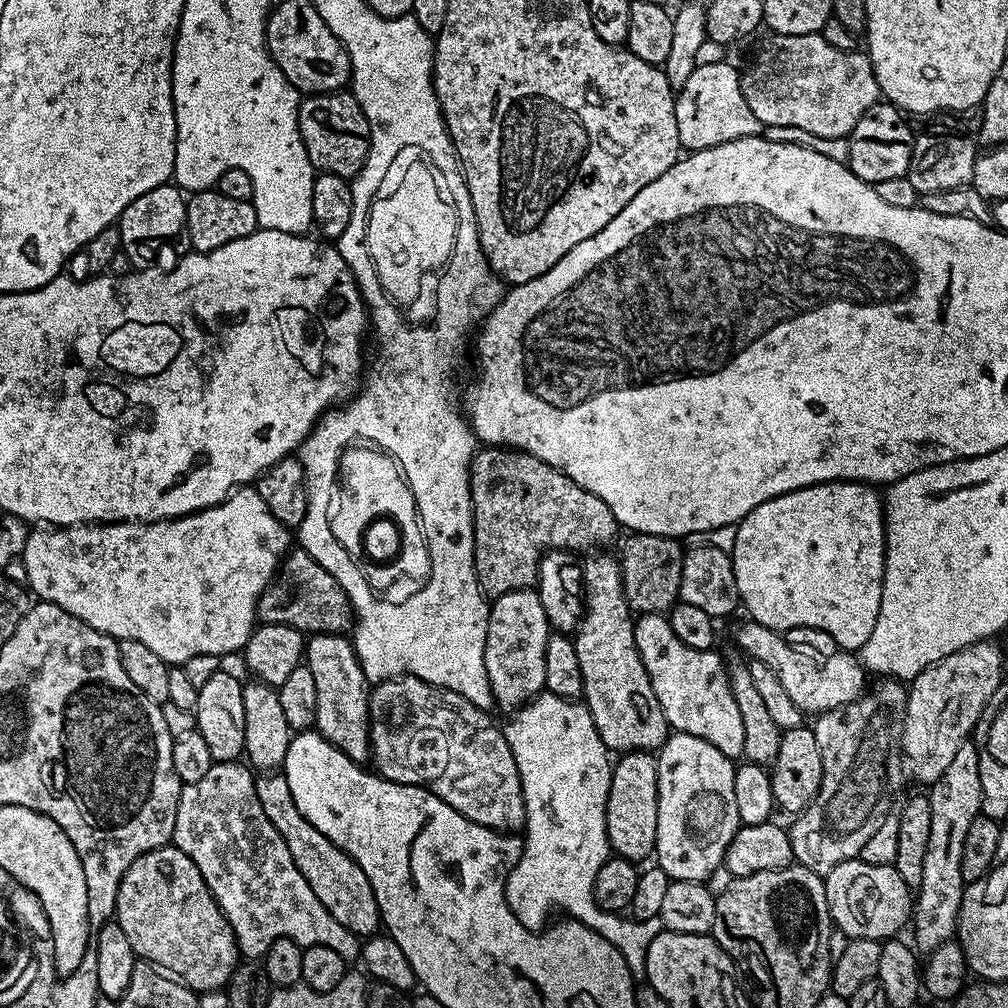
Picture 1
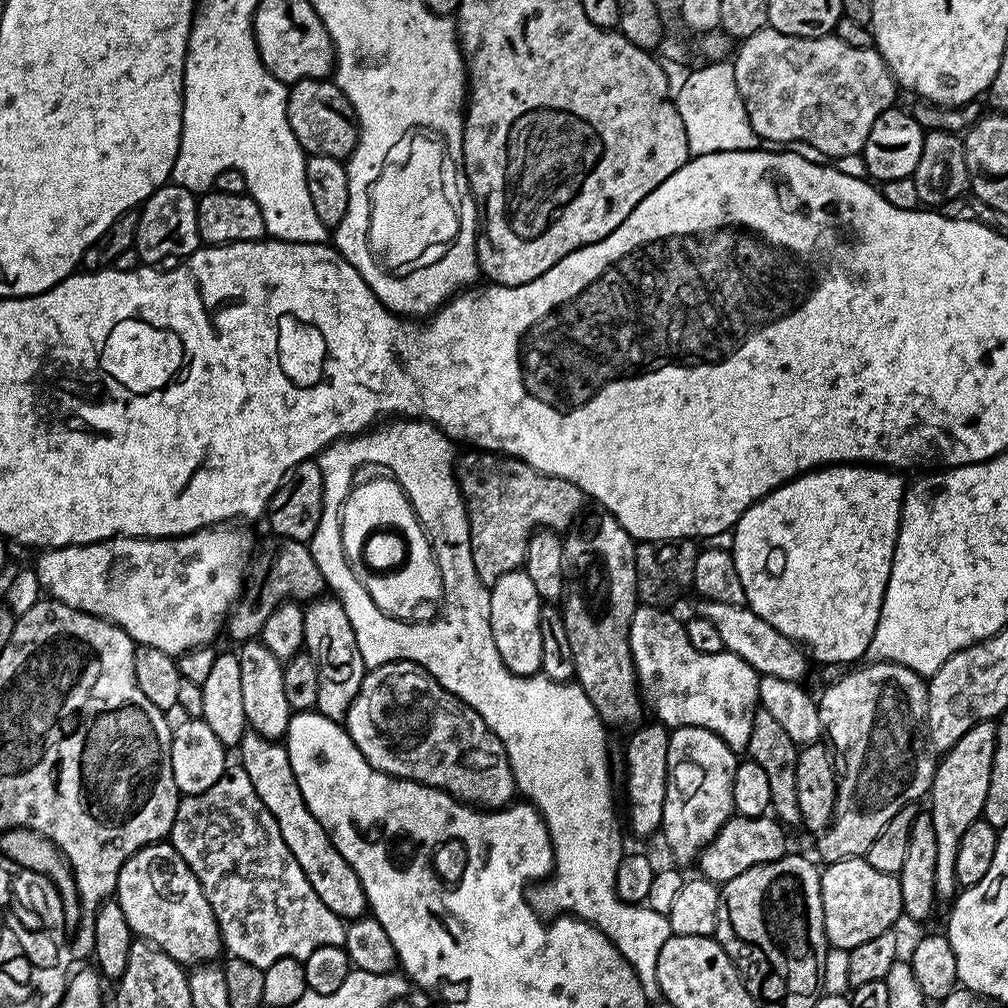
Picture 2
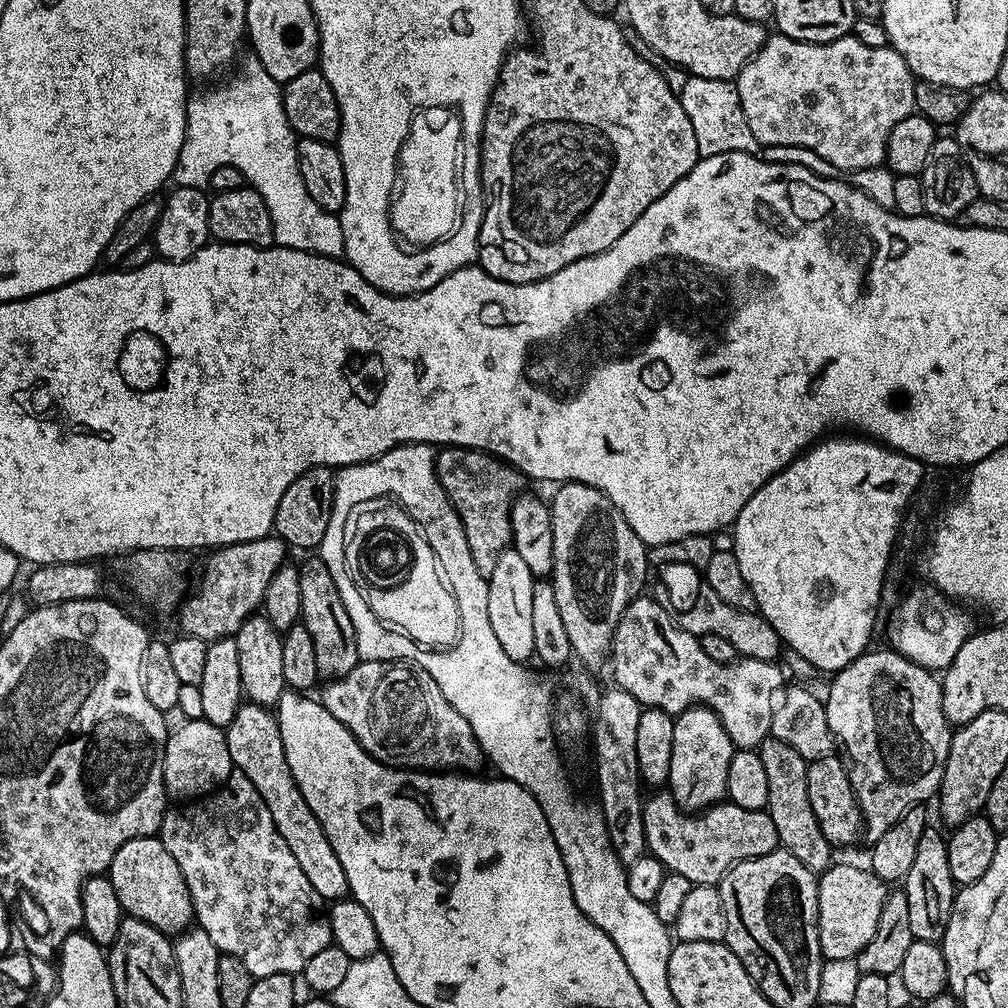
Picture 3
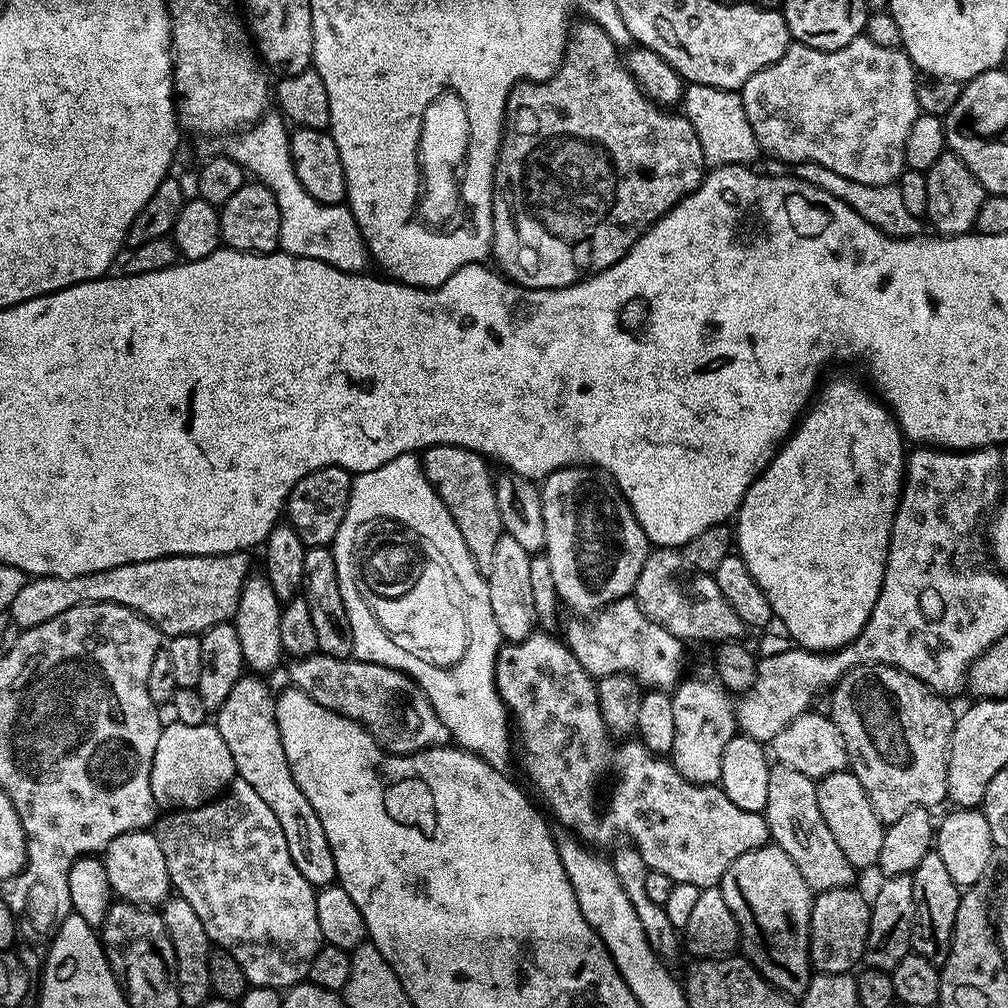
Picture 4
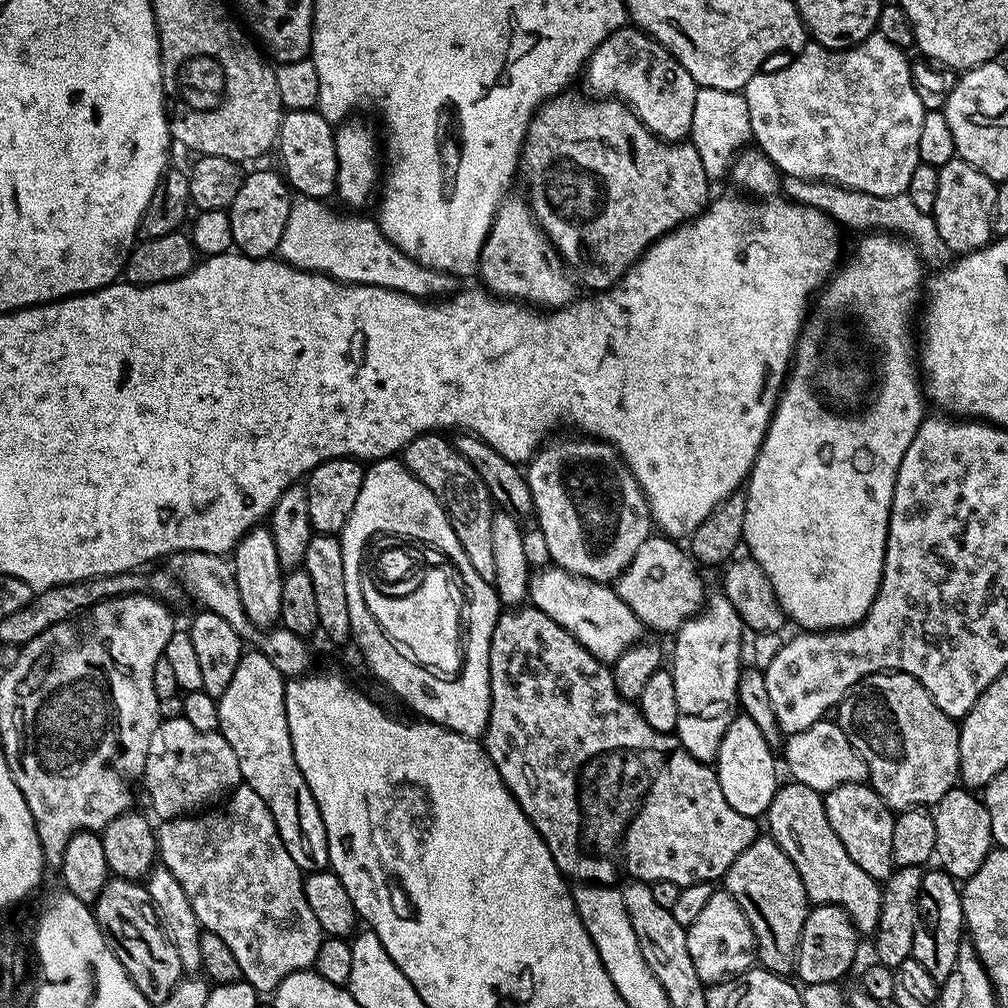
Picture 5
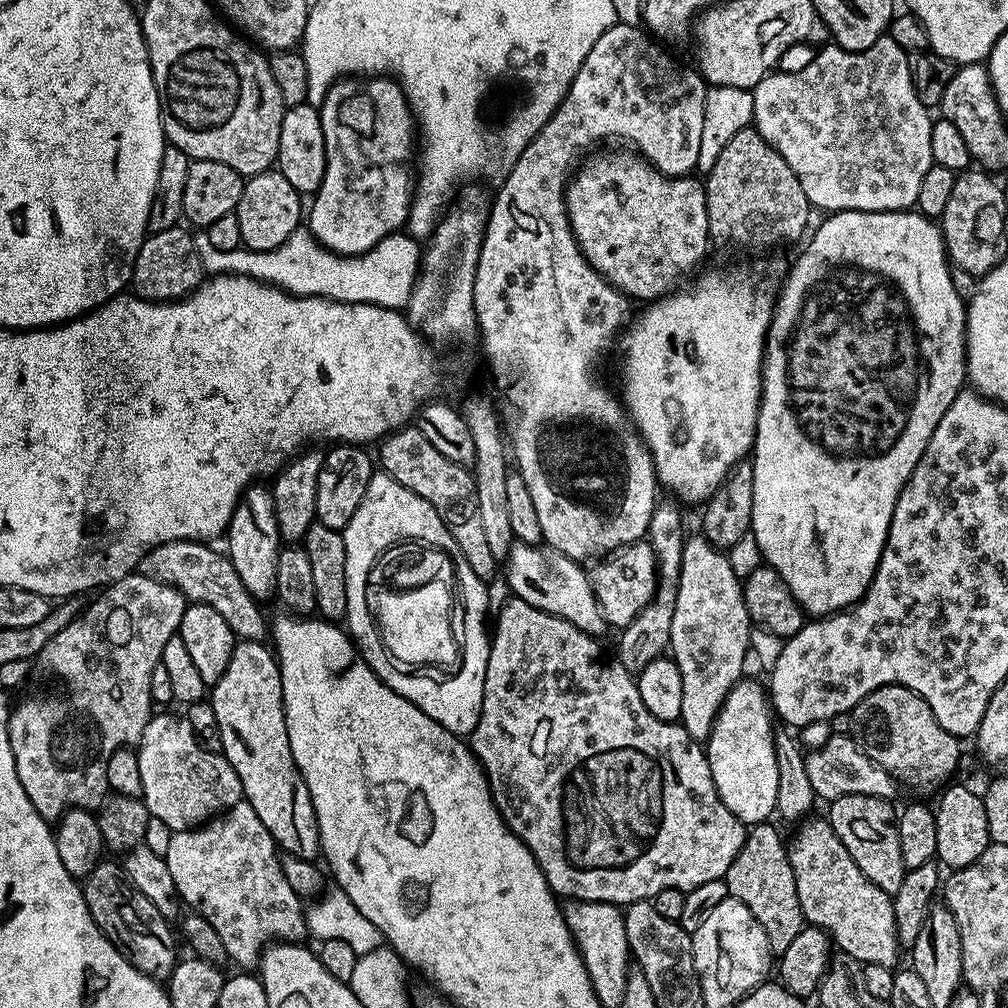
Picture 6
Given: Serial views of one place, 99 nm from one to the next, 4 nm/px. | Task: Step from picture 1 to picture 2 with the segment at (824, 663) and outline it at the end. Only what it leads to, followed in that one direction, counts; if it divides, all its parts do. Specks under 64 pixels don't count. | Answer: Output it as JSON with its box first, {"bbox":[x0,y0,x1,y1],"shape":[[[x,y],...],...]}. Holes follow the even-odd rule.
{"bbox":[698,600,810,682],"shape":[[[704,600],[698,608],[699,615],[710,618],[710,622],[714,622],[714,627],[718,629],[718,635],[722,637],[725,649],[734,654],[738,654],[738,658],[742,658],[742,662],[746,662],[761,676],[773,676],[774,678],[786,678],[786,682],[800,682],[805,678],[808,672],[808,664],[810,665],[810,656],[801,645],[795,640],[786,638],[786,634],[778,634],[778,630],[774,630],[774,626],[770,626],[770,622],[762,622],[762,618],[758,618],[758,614],[754,614],[747,606],[730,606],[726,602],[714,602],[713,600]]]}

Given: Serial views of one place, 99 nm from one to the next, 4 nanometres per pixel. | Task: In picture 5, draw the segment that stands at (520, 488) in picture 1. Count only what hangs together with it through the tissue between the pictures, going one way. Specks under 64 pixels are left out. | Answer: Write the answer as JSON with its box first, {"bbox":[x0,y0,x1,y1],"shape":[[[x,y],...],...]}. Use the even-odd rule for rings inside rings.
{"bbox":[402,432,495,584],"shape":[[[434,432],[415,436],[405,446],[402,459],[404,465],[416,475],[418,482],[422,482],[422,486],[426,486],[426,490],[430,490],[434,494],[434,498],[438,498],[438,502],[446,510],[446,514],[454,526],[454,534],[458,534],[458,542],[462,542],[462,550],[466,550],[466,558],[470,558],[470,562],[474,565],[474,571],[480,577],[486,578],[486,582],[495,584],[494,554],[490,546],[490,522],[494,515],[492,496],[488,493],[486,482],[482,482],[482,478],[478,478],[478,470],[474,470],[474,466],[470,466],[468,459],[462,454],[458,454],[455,443],[451,439],[447,440],[446,437],[447,435]]]}

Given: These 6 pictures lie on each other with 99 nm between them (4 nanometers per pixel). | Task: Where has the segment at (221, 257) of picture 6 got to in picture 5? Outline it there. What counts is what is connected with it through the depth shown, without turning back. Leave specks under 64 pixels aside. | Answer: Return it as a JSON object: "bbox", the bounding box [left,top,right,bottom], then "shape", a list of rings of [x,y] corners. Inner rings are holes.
{"bbox":[279,196,457,298],"shape":[[[309,196],[293,199],[286,230],[282,230],[279,259],[307,272],[332,276],[344,284],[382,286],[417,298],[440,298],[457,291],[457,277],[422,266],[414,262],[414,258],[402,254],[402,250],[382,234],[375,219],[360,216],[364,214],[339,216],[328,206],[325,201],[311,200]]]}

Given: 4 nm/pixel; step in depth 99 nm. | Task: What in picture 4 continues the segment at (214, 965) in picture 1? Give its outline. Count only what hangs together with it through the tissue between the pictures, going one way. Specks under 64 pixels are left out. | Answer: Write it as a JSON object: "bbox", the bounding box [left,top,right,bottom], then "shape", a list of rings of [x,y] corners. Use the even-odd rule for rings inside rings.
{"bbox":[102,831,173,906],"shape":[[[155,831],[118,834],[118,838],[104,848],[102,859],[112,891],[121,901],[141,906],[160,906],[173,891],[170,870],[166,870],[166,857],[162,854],[162,846],[158,846]]]}

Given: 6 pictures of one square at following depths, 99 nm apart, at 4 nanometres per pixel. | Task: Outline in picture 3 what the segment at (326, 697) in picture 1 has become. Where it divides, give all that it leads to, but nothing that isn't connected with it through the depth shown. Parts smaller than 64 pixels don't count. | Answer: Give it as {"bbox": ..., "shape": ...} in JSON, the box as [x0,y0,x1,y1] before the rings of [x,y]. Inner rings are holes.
{"bbox":[298,558,361,678],"shape":[[[312,558],[299,565],[300,577],[298,586],[302,590],[302,610],[300,619],[310,630],[310,638],[314,642],[314,655],[318,662],[321,677],[335,678],[350,674],[361,659],[358,654],[358,637],[354,630],[354,622],[350,622],[349,605],[344,605],[341,589],[334,586],[334,577],[326,562]]]}

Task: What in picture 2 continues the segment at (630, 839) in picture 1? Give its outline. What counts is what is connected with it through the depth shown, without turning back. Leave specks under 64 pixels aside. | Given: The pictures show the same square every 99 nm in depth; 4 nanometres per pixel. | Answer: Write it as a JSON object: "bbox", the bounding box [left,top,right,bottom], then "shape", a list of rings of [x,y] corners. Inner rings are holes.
{"bbox":[624,722,670,836],"shape":[[[659,722],[641,723],[624,748],[624,800],[628,803],[626,828],[636,836],[652,836],[661,831],[662,810],[666,806],[666,750],[670,732]]]}

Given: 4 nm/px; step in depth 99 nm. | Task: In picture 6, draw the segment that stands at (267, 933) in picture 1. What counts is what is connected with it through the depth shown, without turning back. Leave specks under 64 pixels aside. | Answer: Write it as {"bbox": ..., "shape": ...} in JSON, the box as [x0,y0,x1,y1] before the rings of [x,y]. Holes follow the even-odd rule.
{"bbox":[162,802,309,970],"shape":[[[246,802],[235,804],[227,812],[221,812],[220,815],[213,816],[208,823],[202,824],[198,828],[188,828],[185,832],[173,832],[167,838],[169,839],[168,849],[163,849],[162,855],[164,861],[170,866],[170,874],[174,877],[174,886],[178,890],[181,901],[191,911],[197,912],[202,918],[206,918],[206,922],[210,922],[210,926],[214,926],[214,930],[218,930],[218,934],[226,946],[226,954],[228,955],[229,961],[233,965],[235,963],[241,964],[244,967],[241,969],[244,970],[255,969],[260,963],[262,949],[269,942],[300,942],[305,939],[303,936],[307,937],[309,935],[306,908],[302,903],[302,897],[293,890],[290,882],[286,882],[282,856],[276,847],[276,839],[270,834],[270,830],[266,830],[266,826],[262,826],[262,818],[258,818],[258,813],[254,811],[254,806],[250,806]]]}

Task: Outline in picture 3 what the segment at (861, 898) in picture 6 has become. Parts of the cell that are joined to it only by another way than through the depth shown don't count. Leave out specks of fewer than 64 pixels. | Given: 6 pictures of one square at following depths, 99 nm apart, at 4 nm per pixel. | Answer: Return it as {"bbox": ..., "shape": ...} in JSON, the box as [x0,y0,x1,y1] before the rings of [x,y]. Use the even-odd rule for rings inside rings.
{"bbox":[758,735,834,874],"shape":[[[769,735],[763,740],[758,749],[762,758],[762,767],[766,769],[766,786],[768,787],[767,811],[774,818],[774,826],[778,830],[778,838],[781,845],[802,866],[810,871],[820,874],[833,863],[834,846],[822,834],[822,828],[818,826],[818,820],[810,810],[810,790],[806,790],[806,774],[808,773],[809,761],[794,750],[794,746],[786,746],[778,738]]]}

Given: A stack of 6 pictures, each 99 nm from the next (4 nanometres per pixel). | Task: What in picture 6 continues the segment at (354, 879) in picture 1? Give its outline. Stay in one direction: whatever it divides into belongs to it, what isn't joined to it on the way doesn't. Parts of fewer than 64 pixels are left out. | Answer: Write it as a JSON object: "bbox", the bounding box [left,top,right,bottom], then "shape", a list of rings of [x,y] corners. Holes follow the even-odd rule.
{"bbox":[210,640,321,861],"shape":[[[240,640],[237,643],[230,658],[230,666],[226,666],[226,674],[222,674],[222,678],[211,685],[210,703],[214,706],[218,730],[222,734],[222,755],[228,759],[230,766],[234,766],[242,782],[243,799],[254,806],[258,818],[262,818],[262,826],[270,830],[281,853],[315,861],[321,855],[320,831],[316,825],[310,790],[306,790],[306,782],[294,762],[290,738],[286,734],[280,666],[273,649],[266,645],[267,643],[258,640]]]}

